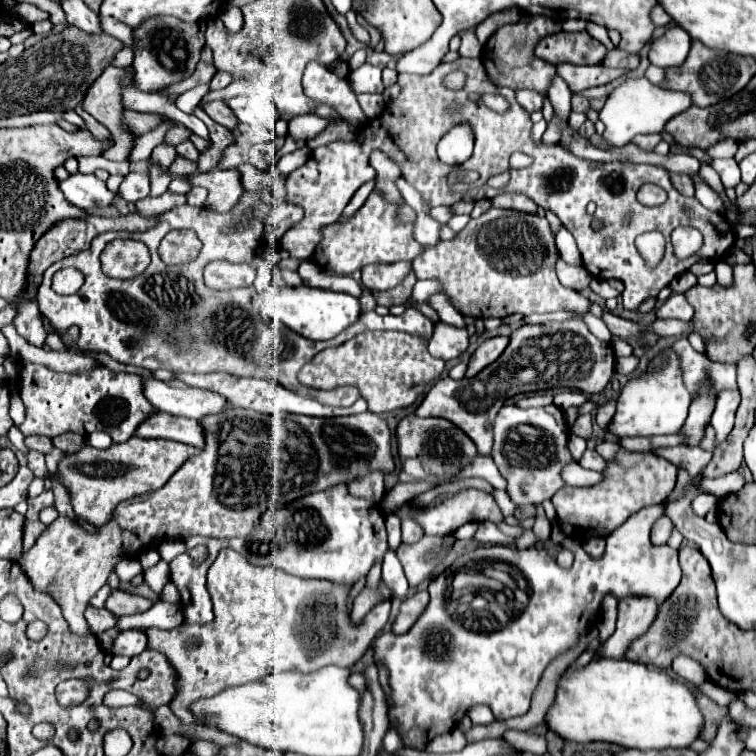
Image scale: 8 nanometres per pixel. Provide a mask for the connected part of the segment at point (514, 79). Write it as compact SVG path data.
M533 17L531 23L515 23L505 25L497 33L489 37L489 41L483 45L483 65L489 75L489 79L499 87L511 87L511 89L531 89L537 93L547 93L551 87L553 77L557 75L553 63L545 63L533 55L533 49L537 41L547 35L561 29L559 23L555 23L549 17Z

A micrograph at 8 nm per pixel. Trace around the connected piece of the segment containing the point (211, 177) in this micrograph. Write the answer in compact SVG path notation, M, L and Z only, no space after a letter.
M211 169L207 173L193 173L181 179L185 179L191 187L197 187L197 185L205 187L209 191L205 207L221 213L229 211L243 193L243 185L237 169L229 169L229 171Z

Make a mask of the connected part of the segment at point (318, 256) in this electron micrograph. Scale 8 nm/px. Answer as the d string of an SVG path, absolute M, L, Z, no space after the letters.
M373 191L365 205L349 217L345 223L333 223L323 227L323 239L315 247L311 261L325 271L335 275L353 275L371 263L395 263L399 257L413 261L425 249L413 235L413 223L397 223L397 213L405 205L403 199L399 203L389 203L383 199L379 191Z

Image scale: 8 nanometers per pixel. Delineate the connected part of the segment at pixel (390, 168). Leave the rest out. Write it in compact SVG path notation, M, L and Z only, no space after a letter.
M373 151L373 155L369 157L369 163L377 171L377 187L375 189L385 191L385 199L401 197L401 193L395 187L395 177L401 175L401 169L397 169L393 159L389 159L389 155L381 155L381 151Z

